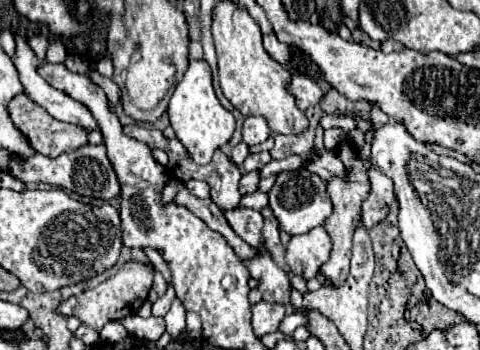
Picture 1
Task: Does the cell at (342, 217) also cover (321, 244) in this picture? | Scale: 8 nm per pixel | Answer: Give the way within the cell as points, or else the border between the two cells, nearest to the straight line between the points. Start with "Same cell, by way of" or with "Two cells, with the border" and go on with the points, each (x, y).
Two cells, with the border (320, 274), (321, 266), (330, 258), (332, 250), (331, 237), (323, 225)

